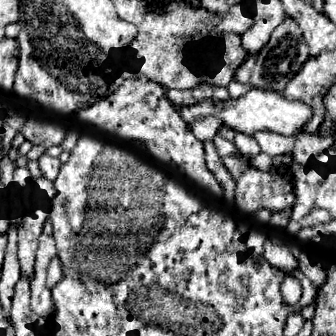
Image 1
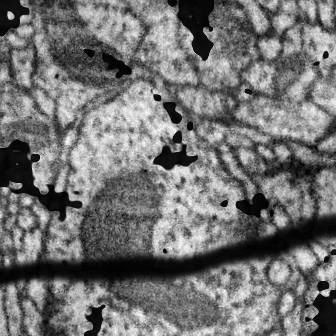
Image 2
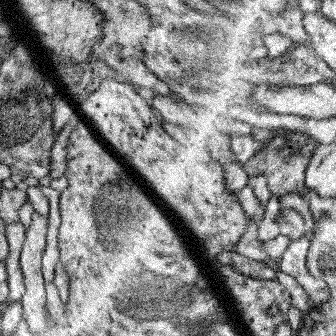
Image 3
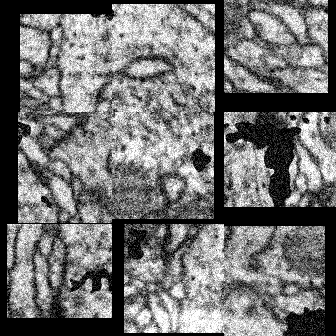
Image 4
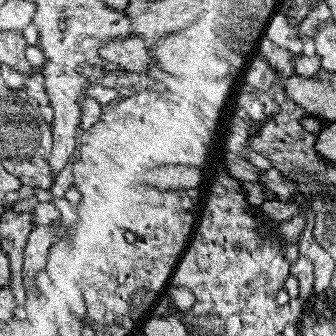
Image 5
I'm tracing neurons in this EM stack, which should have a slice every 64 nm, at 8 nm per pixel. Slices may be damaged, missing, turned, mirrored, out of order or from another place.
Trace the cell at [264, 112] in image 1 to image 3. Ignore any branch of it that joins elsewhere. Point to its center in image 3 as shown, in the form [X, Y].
[322, 102]

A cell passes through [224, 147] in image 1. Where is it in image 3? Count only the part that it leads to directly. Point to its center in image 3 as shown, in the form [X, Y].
[247, 150]

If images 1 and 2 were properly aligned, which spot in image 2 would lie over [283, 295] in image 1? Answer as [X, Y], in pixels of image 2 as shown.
[271, 279]

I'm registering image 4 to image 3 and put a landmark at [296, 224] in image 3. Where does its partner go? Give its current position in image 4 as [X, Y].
[100, 218]

